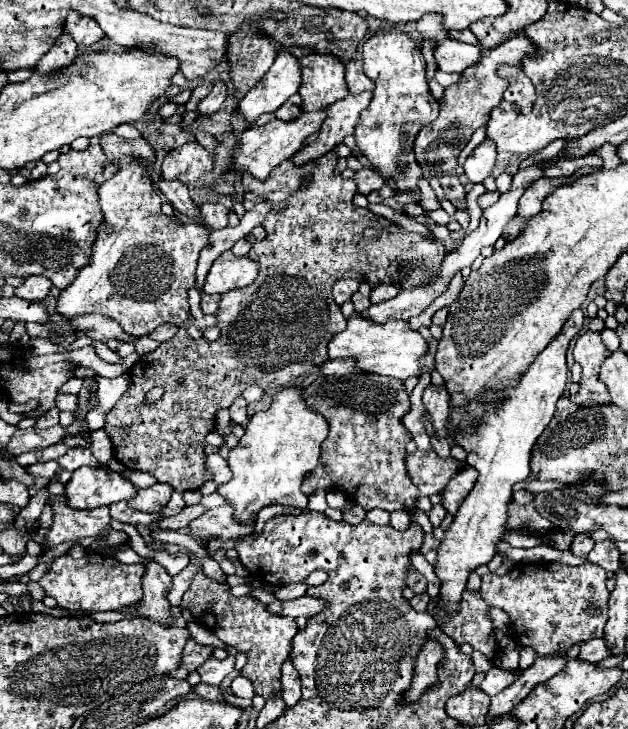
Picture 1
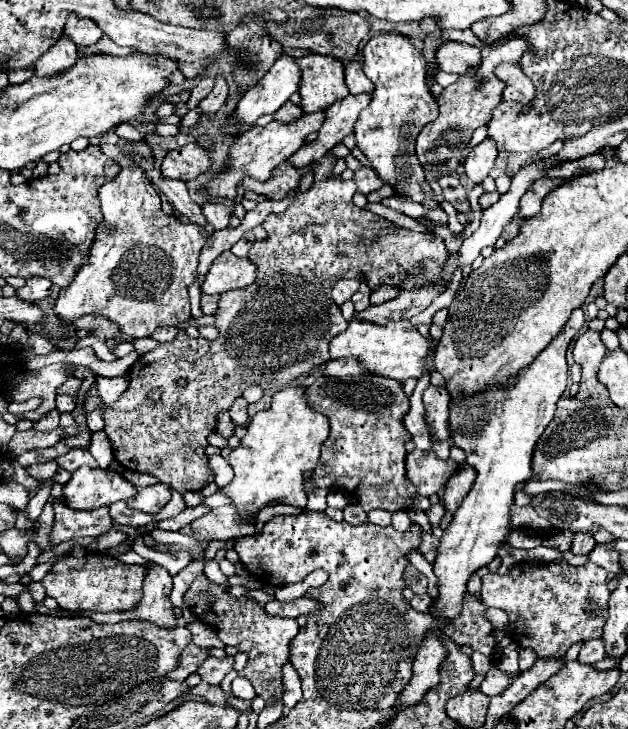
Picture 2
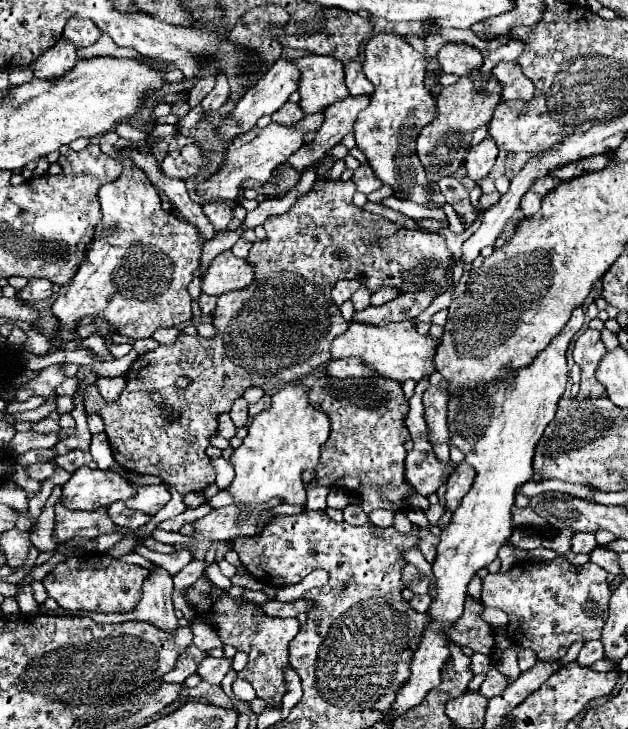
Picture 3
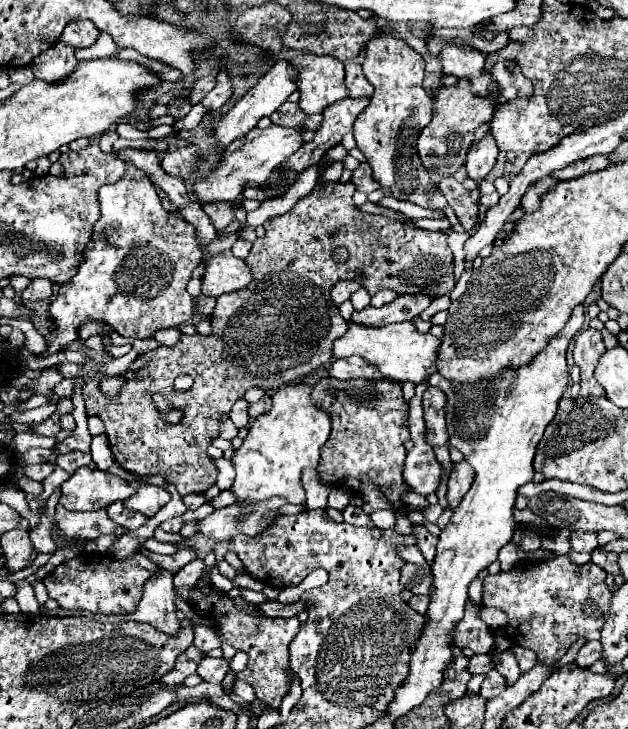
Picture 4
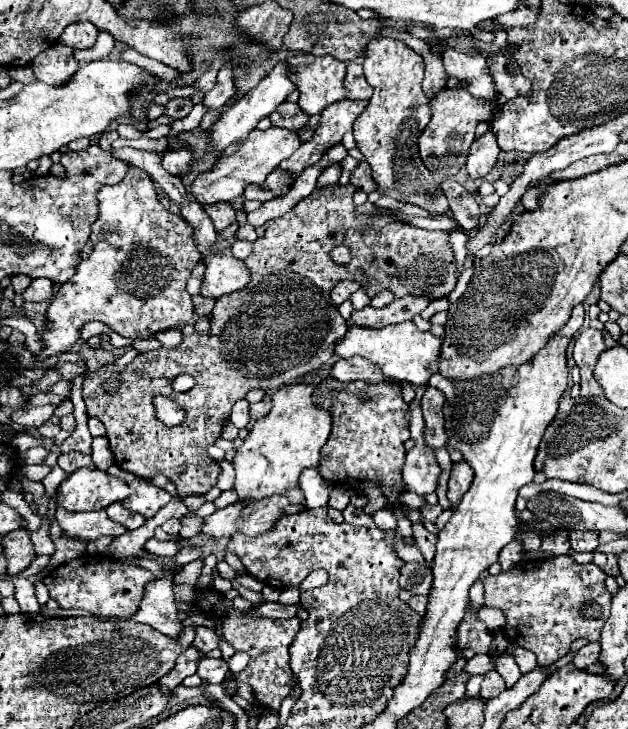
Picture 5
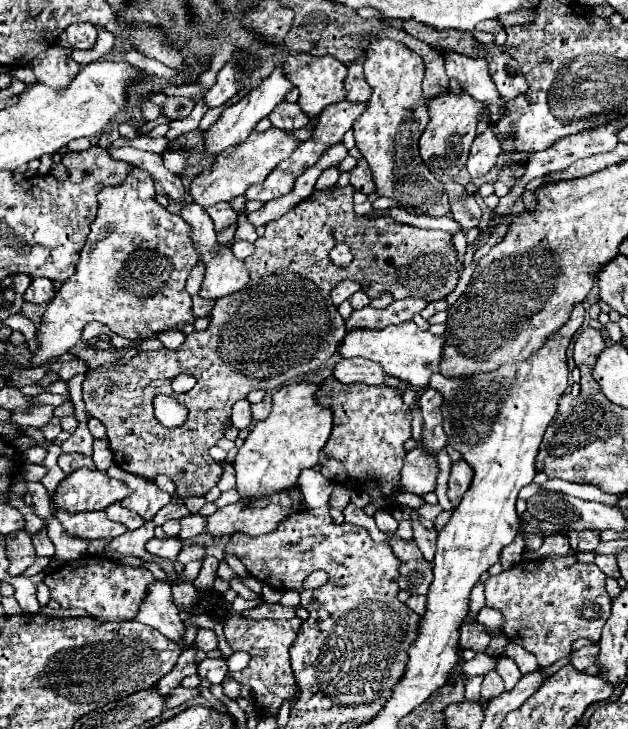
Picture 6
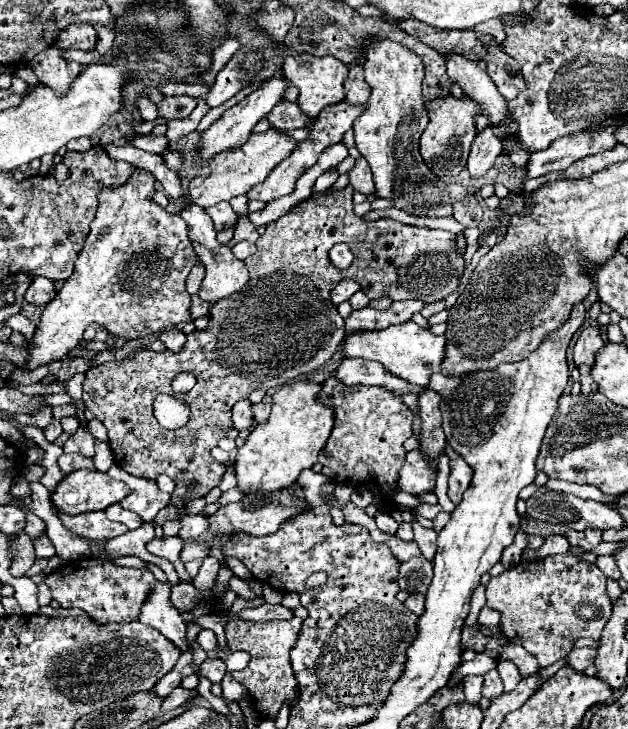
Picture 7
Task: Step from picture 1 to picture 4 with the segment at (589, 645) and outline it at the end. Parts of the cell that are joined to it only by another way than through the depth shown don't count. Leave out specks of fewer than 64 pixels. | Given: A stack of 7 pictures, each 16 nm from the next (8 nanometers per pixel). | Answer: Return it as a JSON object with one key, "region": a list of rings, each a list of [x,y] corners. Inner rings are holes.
{"region":[[[592,640],[592,642],[586,642],[580,648],[580,652],[578,652],[578,656],[576,656],[574,662],[584,668],[584,666],[592,666],[600,658],[602,658],[602,644],[598,640]]]}

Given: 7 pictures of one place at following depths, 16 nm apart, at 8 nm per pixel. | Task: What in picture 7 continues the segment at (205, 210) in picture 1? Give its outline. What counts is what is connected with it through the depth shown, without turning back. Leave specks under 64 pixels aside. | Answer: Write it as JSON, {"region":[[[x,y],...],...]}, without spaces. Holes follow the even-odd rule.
{"region":[[[220,202],[220,204],[212,206],[212,208],[206,208],[206,212],[208,212],[208,216],[212,218],[216,232],[220,232],[220,230],[224,230],[224,228],[234,226],[234,224],[236,224],[236,220],[238,220],[236,212],[232,210],[232,206],[230,206],[228,202]]]}

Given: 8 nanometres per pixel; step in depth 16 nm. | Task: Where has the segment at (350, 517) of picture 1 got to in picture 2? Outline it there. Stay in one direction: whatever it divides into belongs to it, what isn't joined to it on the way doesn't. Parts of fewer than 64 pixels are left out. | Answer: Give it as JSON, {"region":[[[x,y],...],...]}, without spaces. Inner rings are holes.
{"region":[[[350,504],[348,508],[344,508],[344,520],[348,524],[362,524],[366,522],[366,512],[358,504]]]}

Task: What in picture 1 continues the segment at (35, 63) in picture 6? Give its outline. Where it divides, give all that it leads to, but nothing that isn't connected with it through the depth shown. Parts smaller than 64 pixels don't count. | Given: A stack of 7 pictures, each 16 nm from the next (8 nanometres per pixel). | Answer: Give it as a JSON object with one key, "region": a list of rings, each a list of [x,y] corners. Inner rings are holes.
{"region":[[[62,32],[56,38],[50,52],[38,62],[36,72],[40,76],[44,76],[44,74],[52,74],[52,72],[68,66],[74,60],[74,56],[78,54],[78,50],[80,50],[80,46],[76,42],[72,42],[72,36],[68,36],[68,32]]]}

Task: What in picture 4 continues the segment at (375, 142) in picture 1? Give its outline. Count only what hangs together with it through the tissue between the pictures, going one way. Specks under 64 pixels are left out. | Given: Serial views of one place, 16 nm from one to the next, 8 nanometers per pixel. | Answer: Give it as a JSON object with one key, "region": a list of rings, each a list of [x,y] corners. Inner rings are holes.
{"region":[[[380,34],[366,44],[364,50],[364,74],[374,86],[370,104],[360,112],[354,122],[356,146],[372,166],[374,176],[382,186],[390,188],[390,196],[398,200],[410,200],[430,210],[442,210],[446,198],[430,198],[434,182],[416,156],[416,140],[420,130],[434,118],[434,98],[426,92],[424,80],[424,56],[412,50],[404,40],[396,36]]]}

